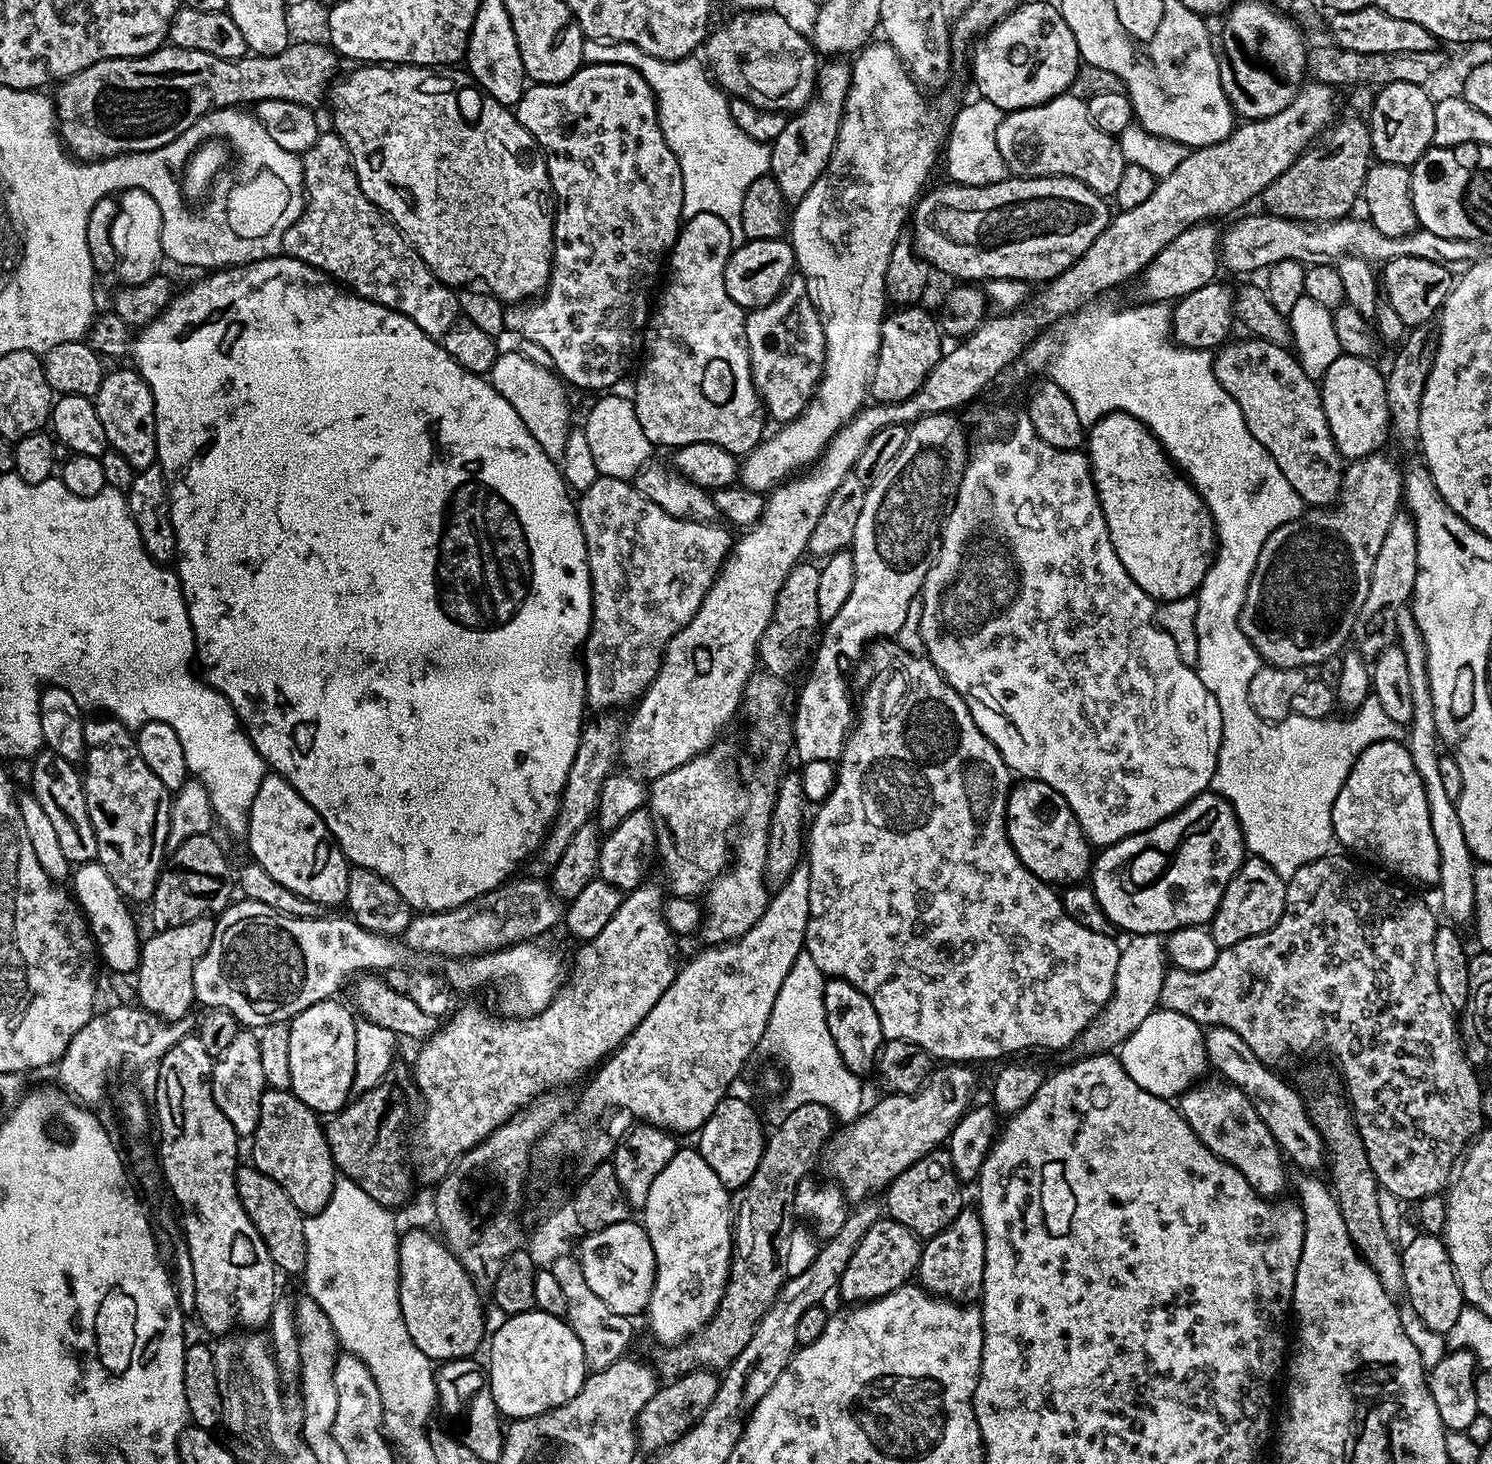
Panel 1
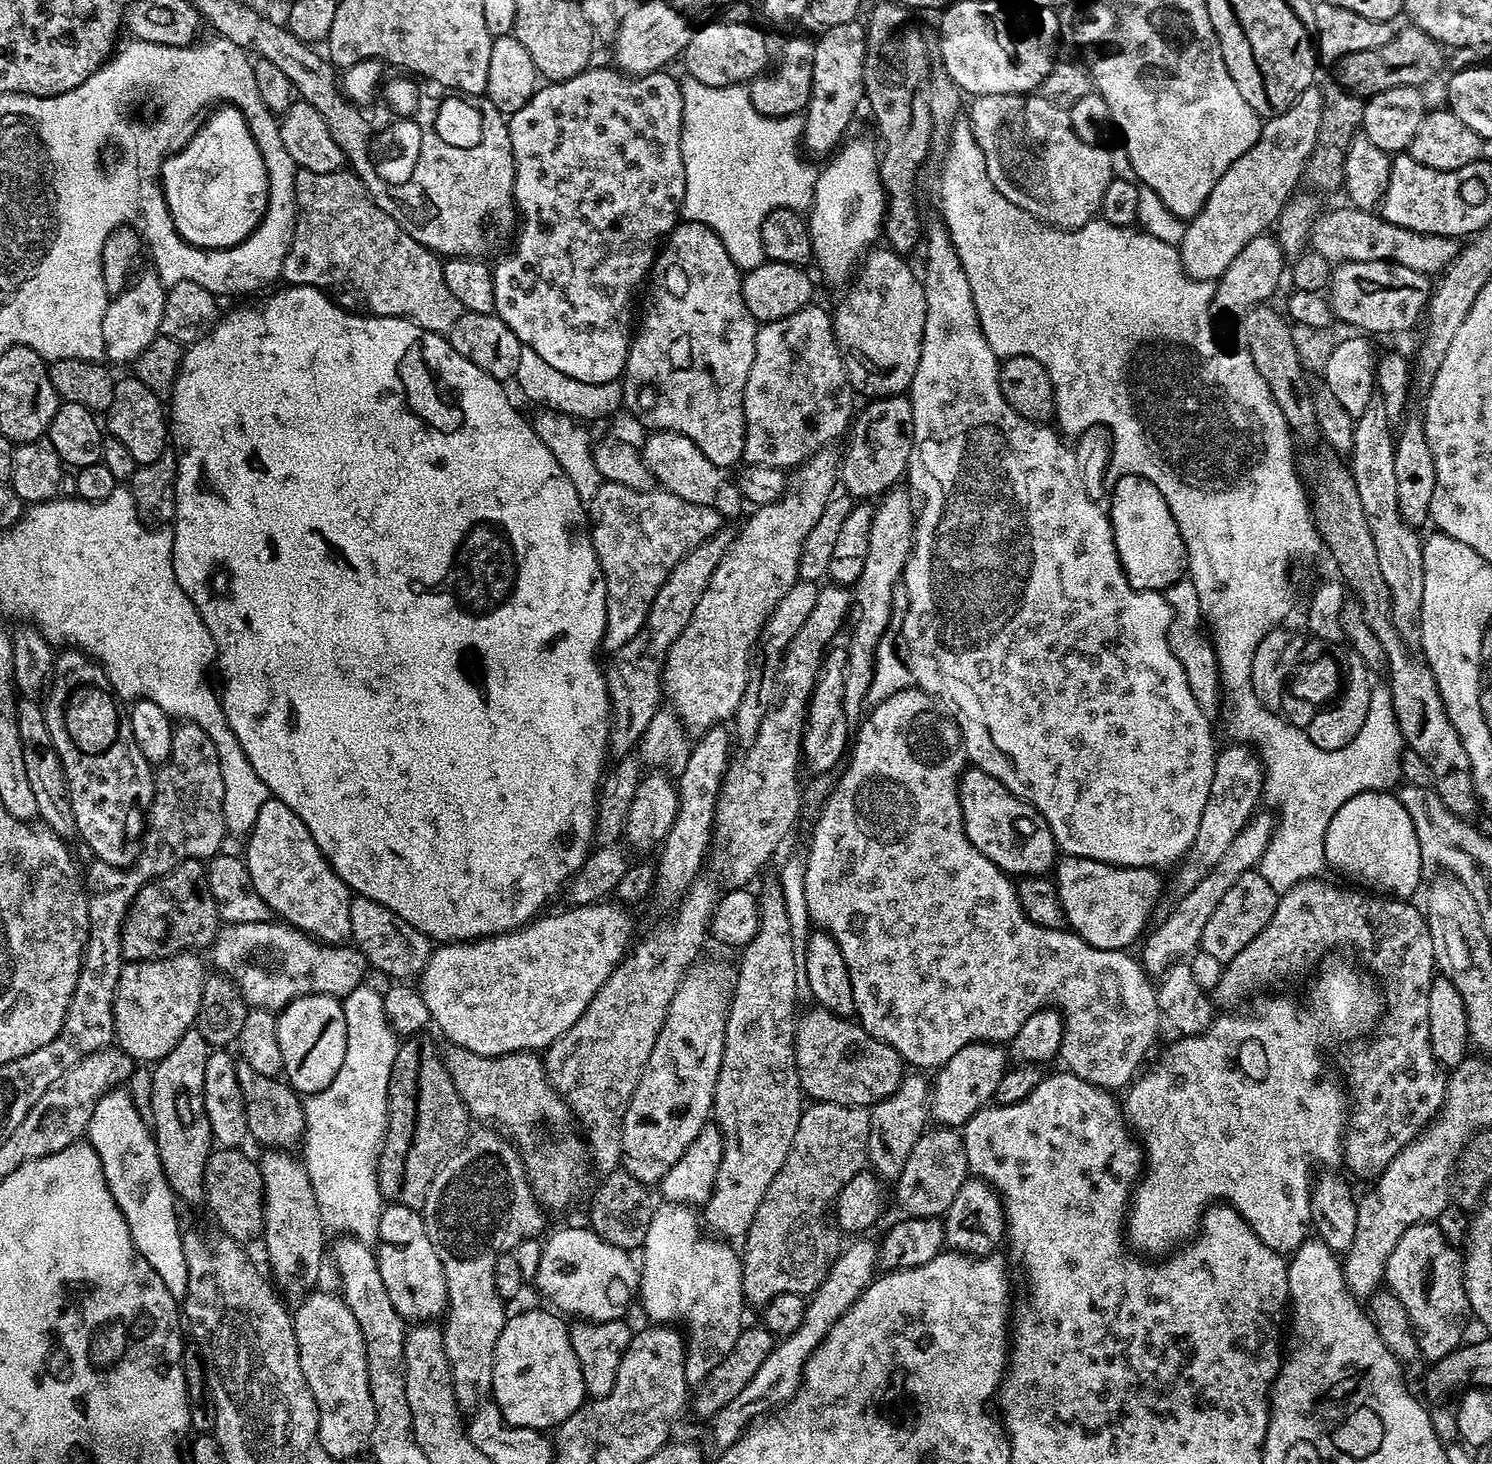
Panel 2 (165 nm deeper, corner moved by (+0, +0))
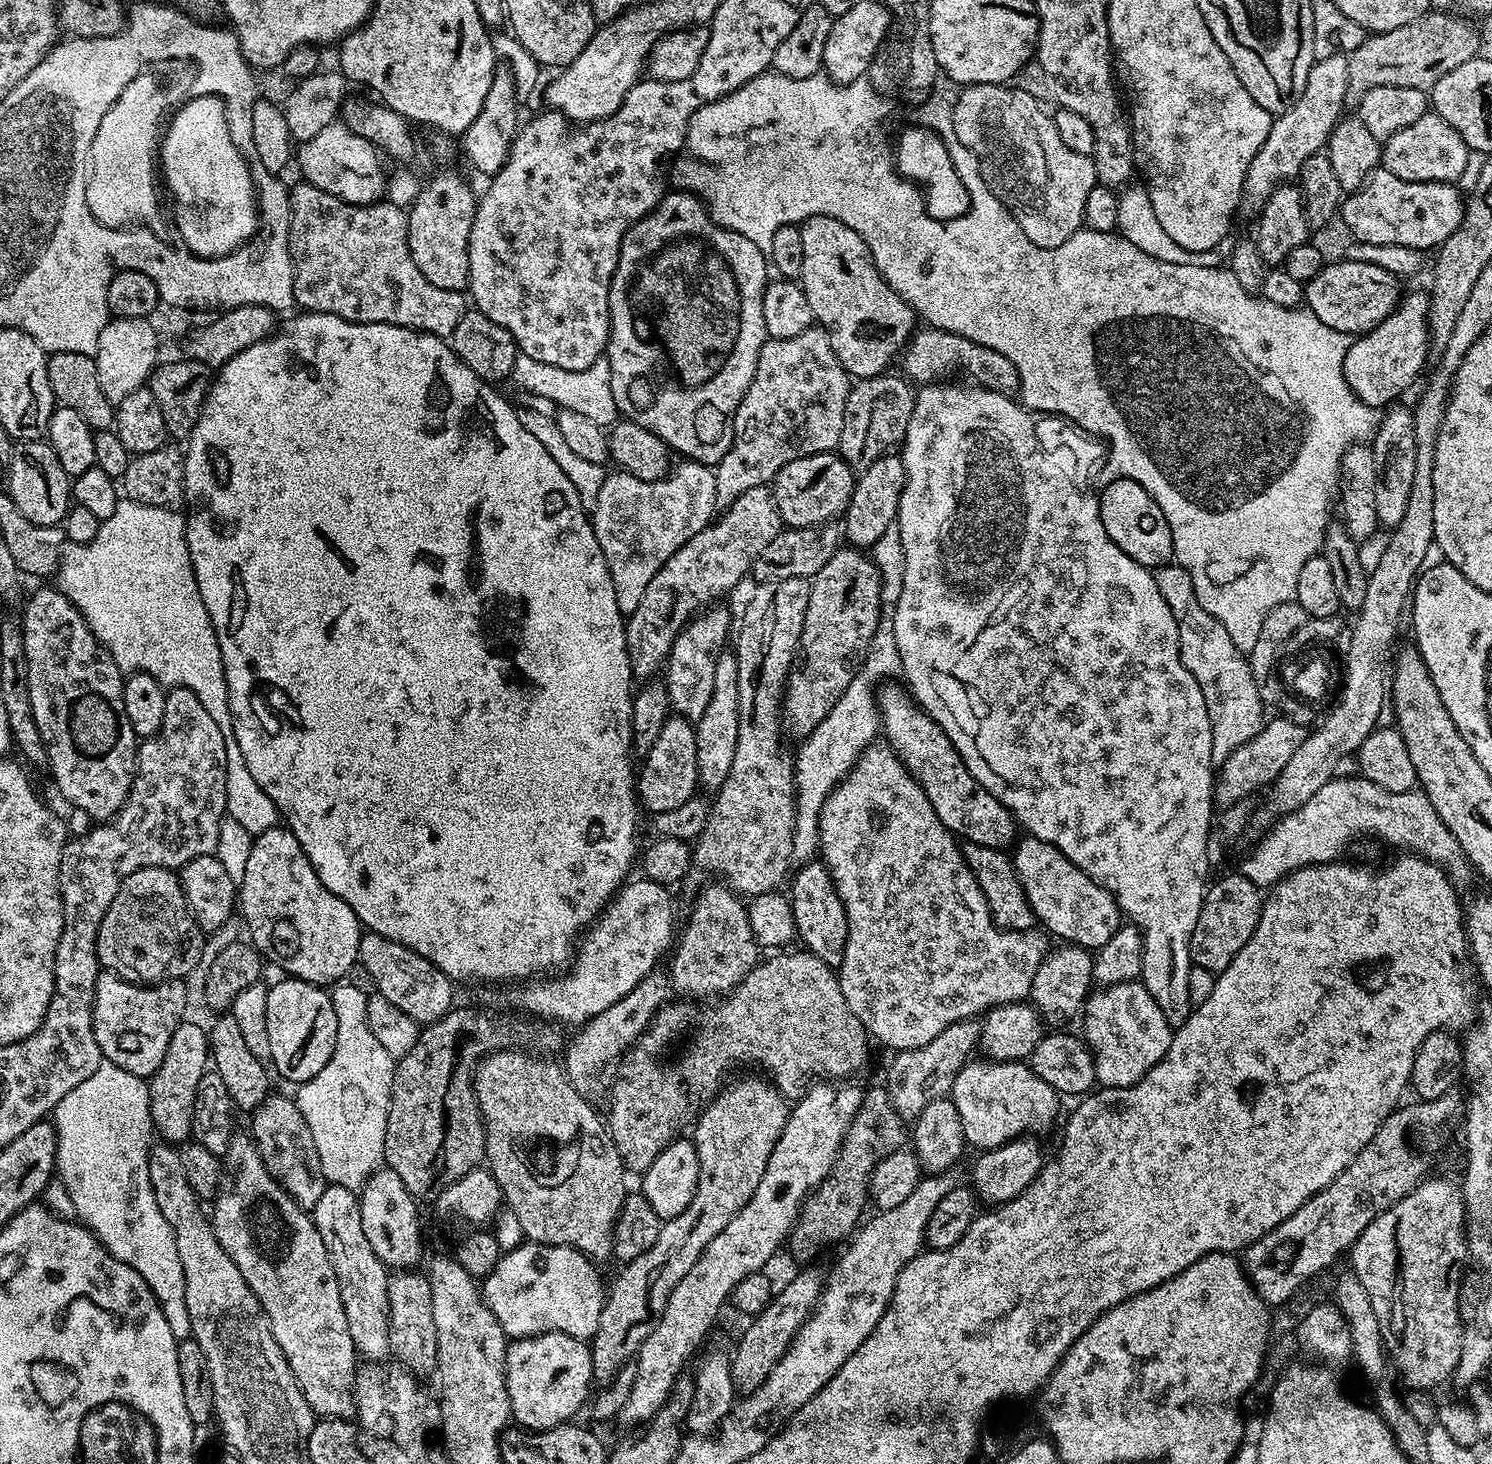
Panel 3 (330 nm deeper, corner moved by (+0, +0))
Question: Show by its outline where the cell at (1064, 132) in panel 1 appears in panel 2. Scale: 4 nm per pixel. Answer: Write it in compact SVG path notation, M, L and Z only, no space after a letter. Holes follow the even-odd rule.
M986 94L975 97L971 103L966 119L986 158L986 174L990 174L990 182L994 182L998 194L1029 212L1033 221L1057 230L1075 230L1093 220L1099 213L1106 186L1114 179L1112 153L1107 147L1082 142L1070 126L1067 111L1051 105L1038 94Z

